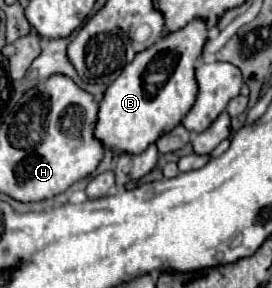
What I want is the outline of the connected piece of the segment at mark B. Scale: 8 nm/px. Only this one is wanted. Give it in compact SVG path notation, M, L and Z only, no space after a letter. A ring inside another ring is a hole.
M196 19L176 33L164 33L164 37L156 41L150 49L136 55L136 59L128 63L128 67L124 67L120 77L106 89L100 101L98 123L94 129L96 139L100 139L104 147L110 147L114 155L122 155L122 153L134 155L134 153L144 151L148 145L156 143L160 135L166 135L168 131L172 131L176 123L182 123L182 119L186 117L186 113L196 101L198 87L196 87L196 77L194 77L194 65L202 53L204 43L206 43L206 25L204 21Z

